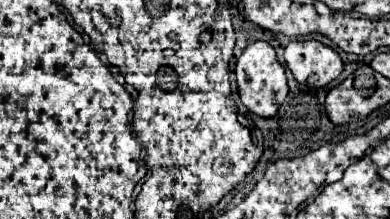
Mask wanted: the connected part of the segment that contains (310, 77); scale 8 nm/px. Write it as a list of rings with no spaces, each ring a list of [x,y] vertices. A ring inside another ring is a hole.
[[[316,39],[288,43],[284,49],[284,59],[294,79],[310,87],[328,85],[342,73],[344,67],[340,55]]]

